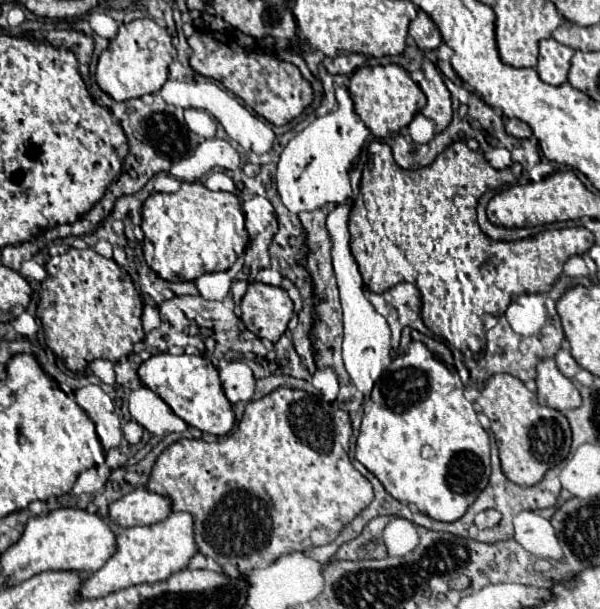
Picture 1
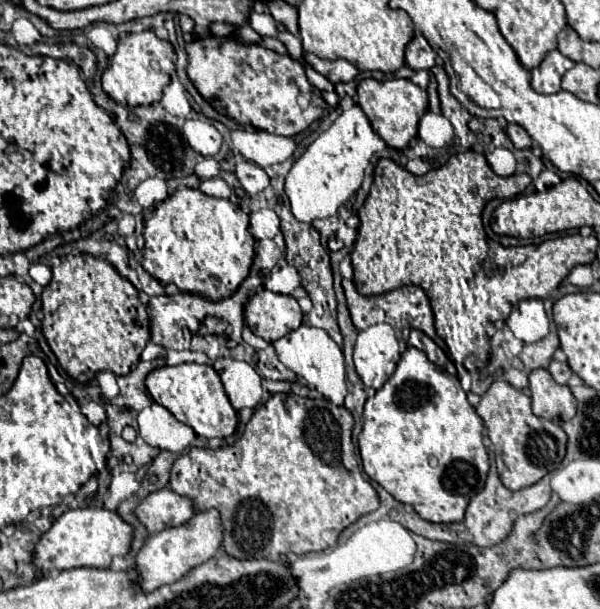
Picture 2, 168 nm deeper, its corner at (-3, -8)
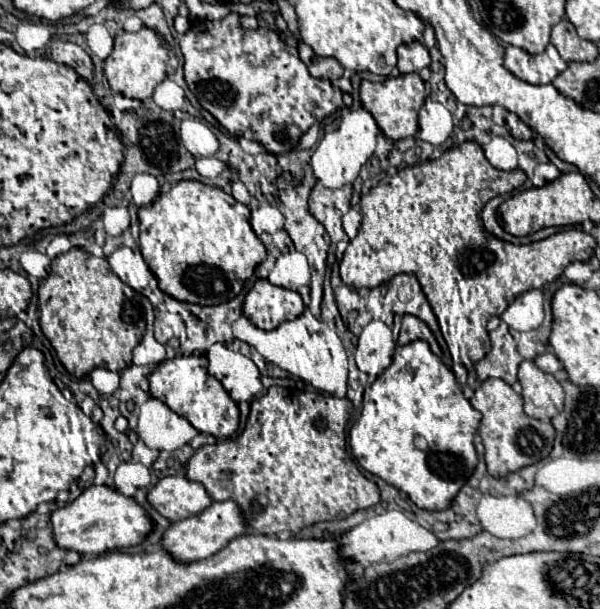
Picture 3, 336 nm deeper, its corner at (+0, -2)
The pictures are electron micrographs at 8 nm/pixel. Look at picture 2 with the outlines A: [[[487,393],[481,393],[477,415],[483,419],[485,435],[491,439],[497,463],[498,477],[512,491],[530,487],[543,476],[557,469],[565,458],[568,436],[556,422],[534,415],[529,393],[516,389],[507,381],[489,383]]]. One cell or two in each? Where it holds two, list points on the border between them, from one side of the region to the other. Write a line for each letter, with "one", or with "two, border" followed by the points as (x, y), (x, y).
A: one

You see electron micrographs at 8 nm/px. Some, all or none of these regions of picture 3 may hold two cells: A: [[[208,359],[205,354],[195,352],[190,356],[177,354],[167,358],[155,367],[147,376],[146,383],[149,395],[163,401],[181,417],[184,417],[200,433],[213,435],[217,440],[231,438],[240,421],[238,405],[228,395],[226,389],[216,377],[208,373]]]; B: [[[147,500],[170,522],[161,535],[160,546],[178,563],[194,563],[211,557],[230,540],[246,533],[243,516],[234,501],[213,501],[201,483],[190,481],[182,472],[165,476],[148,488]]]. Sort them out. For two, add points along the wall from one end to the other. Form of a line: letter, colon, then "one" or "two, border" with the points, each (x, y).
A: one
B: two, border (213, 502), (200, 512), (180, 520), (175, 520), (170, 524)

